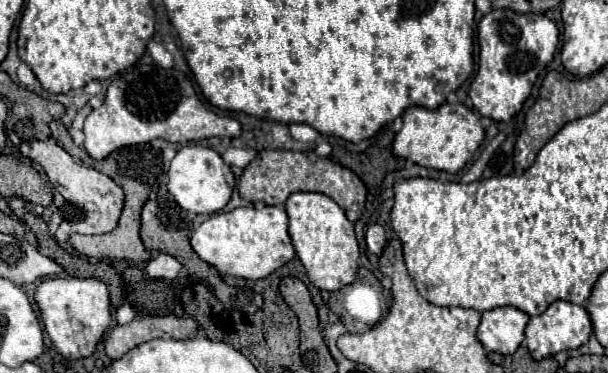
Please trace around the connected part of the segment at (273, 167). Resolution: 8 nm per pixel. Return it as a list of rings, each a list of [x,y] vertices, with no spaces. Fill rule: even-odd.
[[[261,150],[253,162],[243,170],[237,186],[241,198],[249,202],[265,202],[271,206],[283,206],[287,196],[293,192],[321,192],[331,196],[347,214],[351,222],[355,222],[365,206],[367,190],[357,174],[341,164],[321,158],[315,152],[293,152],[293,150]]]

